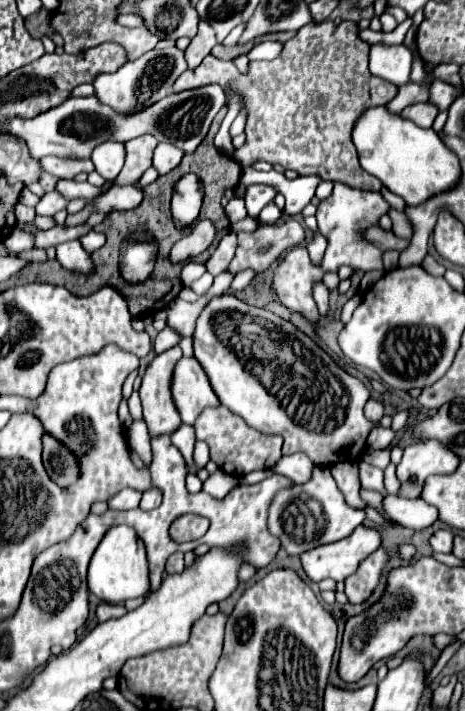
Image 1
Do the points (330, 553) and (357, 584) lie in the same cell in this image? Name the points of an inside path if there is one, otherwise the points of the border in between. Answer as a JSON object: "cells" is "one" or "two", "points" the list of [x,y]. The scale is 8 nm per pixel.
{"cells":"two","points":[[344,581],[349,576],[352,576],[357,571],[357,568],[370,555],[373,555],[373,552],[376,552],[379,548],[382,547]]}

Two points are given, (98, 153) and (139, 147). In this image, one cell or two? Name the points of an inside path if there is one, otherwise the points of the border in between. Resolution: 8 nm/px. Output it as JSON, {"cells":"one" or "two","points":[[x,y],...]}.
{"cells":"two","points":[[106,181],[113,181],[121,173],[121,170],[125,165],[126,148],[124,143]]}

